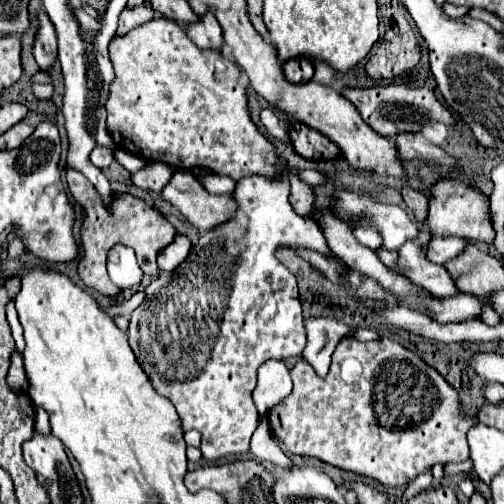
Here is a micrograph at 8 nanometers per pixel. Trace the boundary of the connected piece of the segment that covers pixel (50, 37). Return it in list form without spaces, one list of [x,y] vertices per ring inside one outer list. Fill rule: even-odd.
[[[39,13],[39,29],[37,29],[37,39],[33,45],[33,55],[41,71],[51,69],[51,65],[57,61],[57,35],[53,29],[53,23],[45,13]]]

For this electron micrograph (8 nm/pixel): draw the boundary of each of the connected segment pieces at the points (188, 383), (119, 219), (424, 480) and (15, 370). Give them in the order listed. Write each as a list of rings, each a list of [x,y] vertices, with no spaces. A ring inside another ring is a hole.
[[[279,157],[273,169],[273,179],[251,175],[237,183],[233,191],[233,199],[237,203],[235,215],[229,221],[205,231],[199,237],[193,255],[189,255],[173,273],[159,275],[153,281],[155,289],[151,289],[151,297],[147,293],[145,301],[131,313],[129,345],[133,347],[139,363],[145,367],[143,371],[151,377],[155,391],[175,405],[183,429],[201,431],[201,451],[209,461],[249,451],[251,435],[259,425],[259,411],[251,399],[251,393],[257,385],[259,365],[267,359],[301,355],[307,343],[297,278],[275,257],[277,247],[305,247],[324,254],[331,261],[337,259],[329,251],[327,239],[323,239],[323,231],[317,227],[317,223],[309,219],[309,215],[299,215],[289,201],[291,189],[287,159]]]
[[[67,171],[67,185],[75,201],[87,211],[87,219],[81,225],[81,259],[79,259],[79,277],[87,287],[93,287],[109,297],[119,297],[121,289],[111,283],[105,261],[107,253],[113,245],[123,243],[127,247],[133,247],[137,253],[139,263],[153,263],[153,275],[159,273],[157,267],[157,255],[161,249],[165,249],[177,235],[175,227],[167,221],[167,217],[157,211],[153,205],[147,205],[143,199],[137,199],[129,193],[113,193],[111,201],[105,203],[103,197],[97,193],[95,185],[85,179],[79,171]]]
[[[427,471],[427,473],[419,475],[415,481],[411,481],[411,483],[407,485],[403,497],[405,497],[405,499],[411,499],[411,497],[423,493],[423,491],[429,491],[431,487],[433,487],[433,477],[431,477],[431,471]]]
[[[17,349],[11,353],[11,367],[9,367],[9,373],[7,373],[7,385],[15,393],[19,393],[19,391],[25,393],[27,387],[29,387],[29,383],[25,379],[25,371],[23,371],[23,361],[21,361],[21,355],[19,355]]]

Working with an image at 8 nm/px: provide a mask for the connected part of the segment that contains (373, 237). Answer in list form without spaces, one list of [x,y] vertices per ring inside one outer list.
[[[357,227],[353,229],[353,235],[355,239],[361,243],[361,245],[367,245],[371,249],[379,249],[381,247],[381,239],[379,239],[379,233],[375,229],[363,229],[363,227]]]

